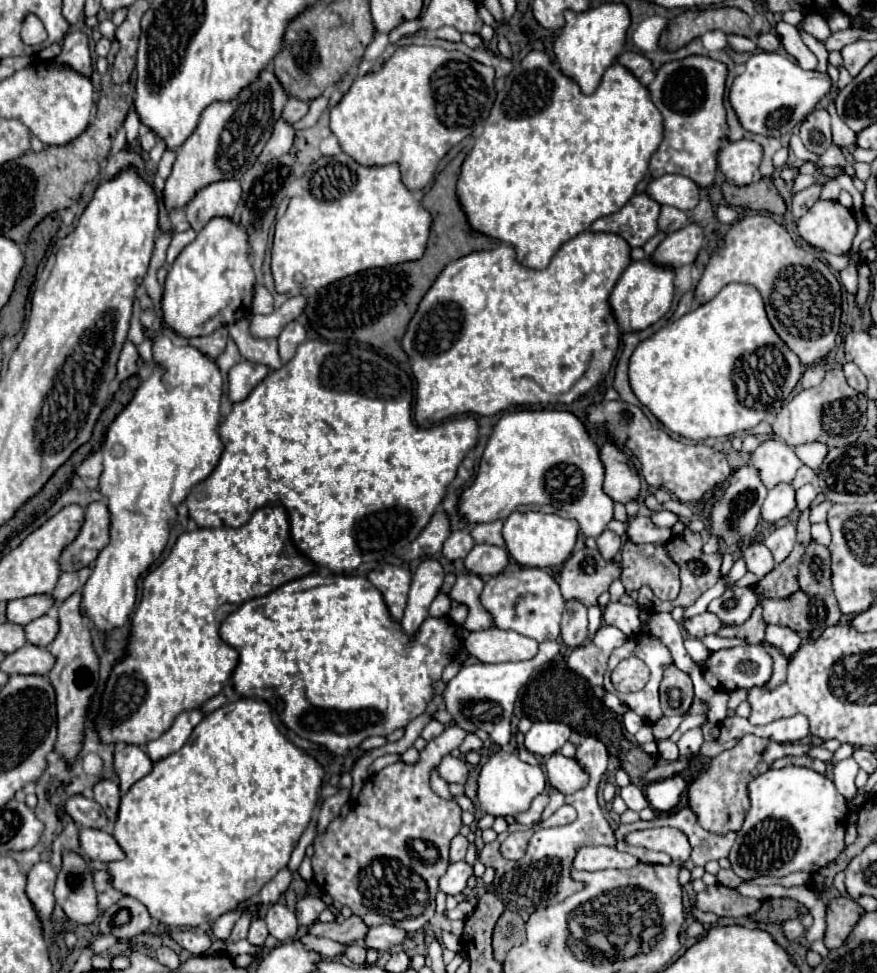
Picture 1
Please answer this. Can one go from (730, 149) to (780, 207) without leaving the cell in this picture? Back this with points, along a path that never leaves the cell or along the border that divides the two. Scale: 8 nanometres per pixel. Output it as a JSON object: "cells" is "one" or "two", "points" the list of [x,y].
{"cells":"two","points":[[727,181],[737,184],[738,186],[745,186],[751,184],[752,182],[755,182],[756,178],[758,178],[759,176]]}

